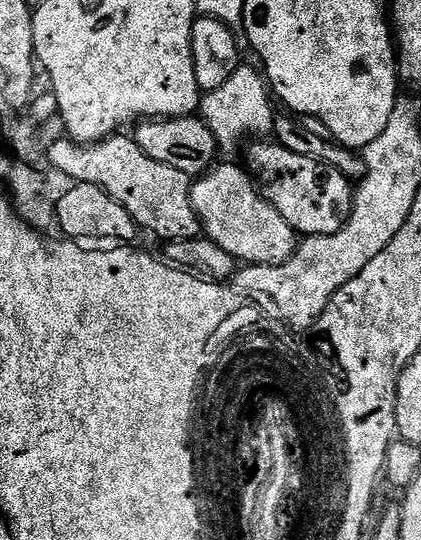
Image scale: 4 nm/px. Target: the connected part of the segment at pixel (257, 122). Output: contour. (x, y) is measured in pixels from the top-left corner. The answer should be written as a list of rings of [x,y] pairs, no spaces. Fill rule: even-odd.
[[[245,63],[240,64],[223,85],[202,96],[200,116],[216,137],[218,148],[224,154],[225,152],[231,154],[228,155],[231,157],[236,153],[243,138],[261,139],[273,132],[277,113],[276,110],[273,111],[273,105],[269,101],[271,95],[266,79],[258,68],[255,69]]]

